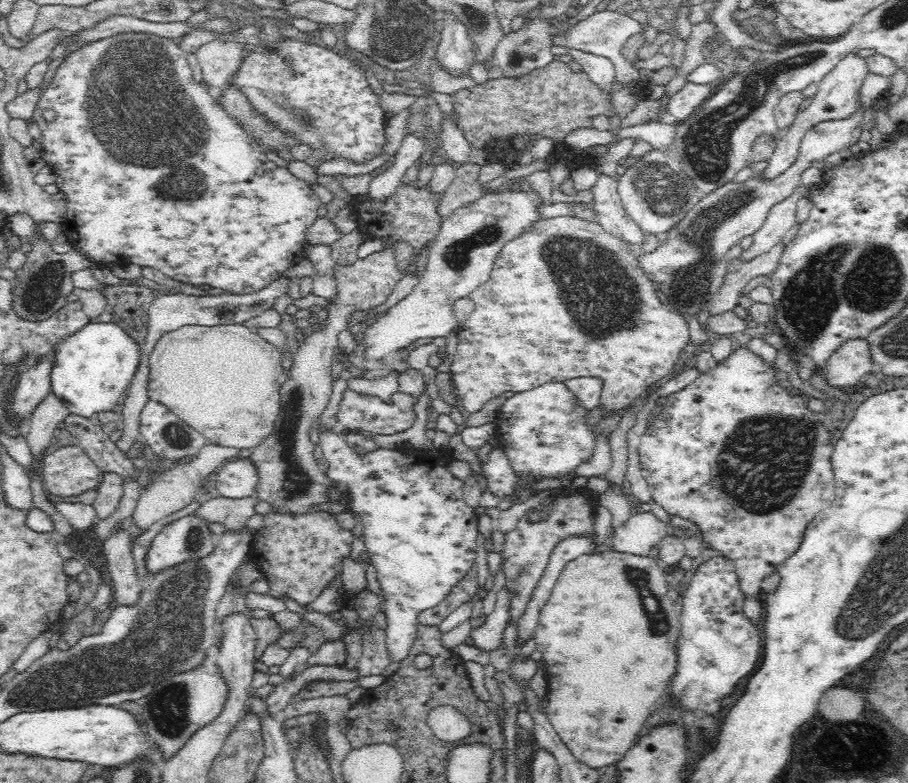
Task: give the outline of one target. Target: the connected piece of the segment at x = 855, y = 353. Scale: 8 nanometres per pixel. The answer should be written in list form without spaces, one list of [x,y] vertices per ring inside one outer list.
[[[855,338],[839,344],[821,367],[820,376],[830,386],[854,386],[860,378],[874,376],[867,342]]]

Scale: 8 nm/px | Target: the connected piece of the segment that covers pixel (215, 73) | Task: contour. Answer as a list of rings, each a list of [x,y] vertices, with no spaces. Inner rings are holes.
[[[214,40],[198,46],[192,56],[196,58],[200,70],[200,82],[204,86],[222,88],[232,79],[233,71],[240,68],[244,55],[244,45],[229,41]]]

